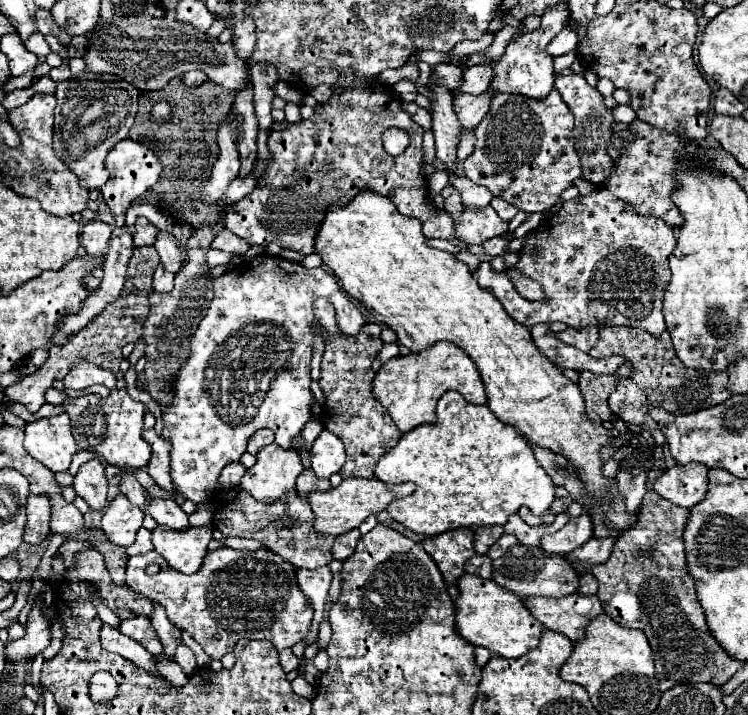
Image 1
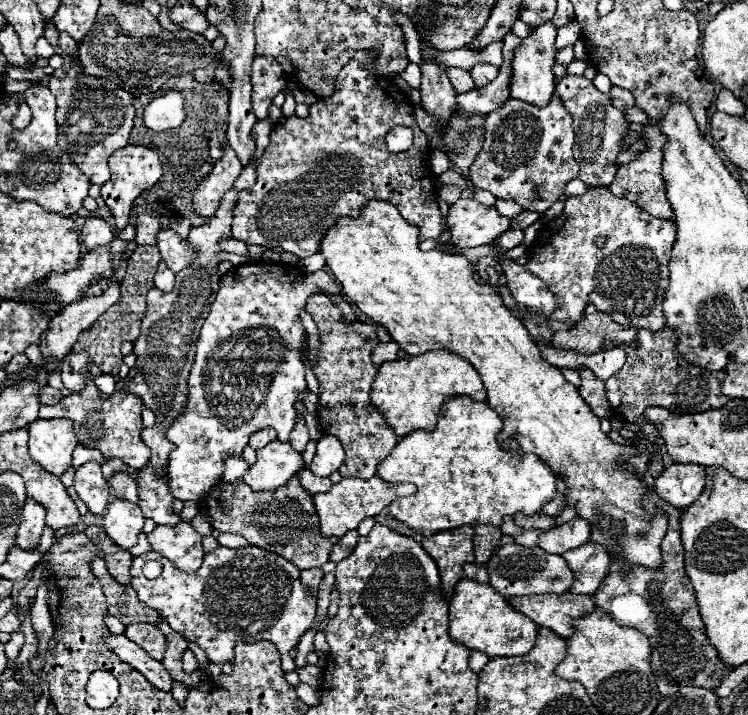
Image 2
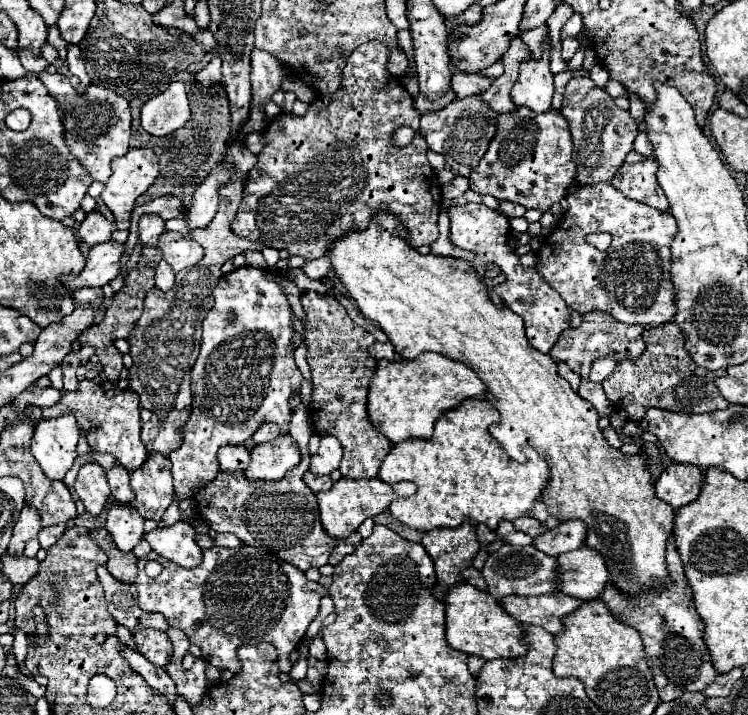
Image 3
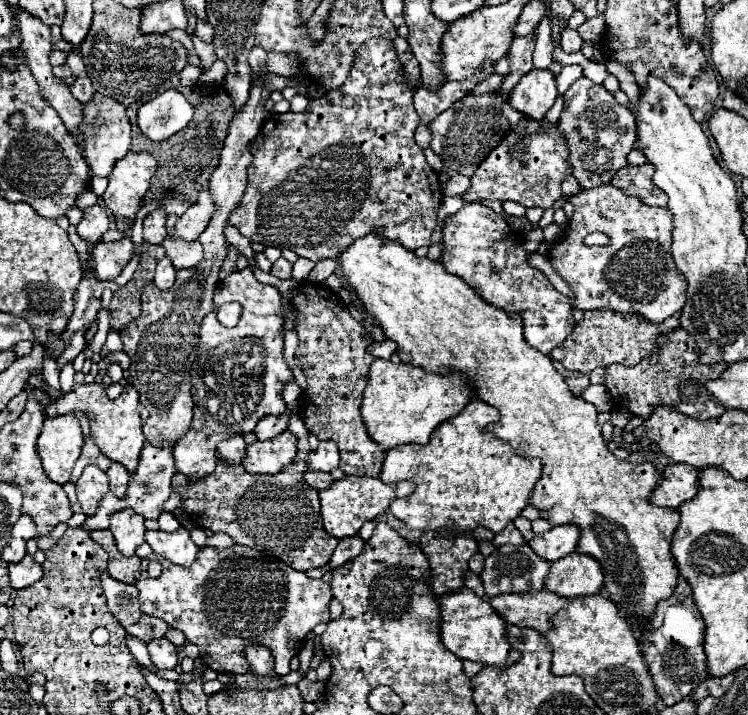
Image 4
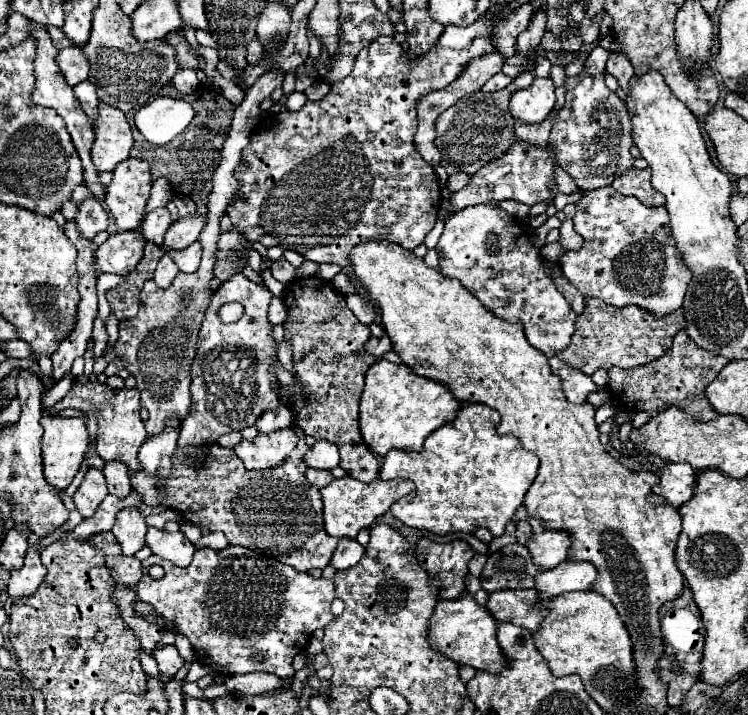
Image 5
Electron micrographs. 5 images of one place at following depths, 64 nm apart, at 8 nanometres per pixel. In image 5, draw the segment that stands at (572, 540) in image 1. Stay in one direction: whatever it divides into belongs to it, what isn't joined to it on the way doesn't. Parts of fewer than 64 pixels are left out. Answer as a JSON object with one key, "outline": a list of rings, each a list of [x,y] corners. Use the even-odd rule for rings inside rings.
{"outline":[[[566,532],[532,534],[526,542],[526,548],[534,556],[534,564],[538,564],[542,570],[548,570],[566,560],[570,550],[570,536]]]}

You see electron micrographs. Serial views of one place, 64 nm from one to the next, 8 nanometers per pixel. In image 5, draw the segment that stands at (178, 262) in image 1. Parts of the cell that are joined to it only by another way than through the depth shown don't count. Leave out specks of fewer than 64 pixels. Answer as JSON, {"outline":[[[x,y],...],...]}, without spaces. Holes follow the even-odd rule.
{"outline":[[[196,240],[192,246],[188,246],[180,252],[168,252],[168,254],[182,272],[196,272],[198,264],[200,264],[200,256],[202,256],[202,244],[200,244],[200,240]]]}

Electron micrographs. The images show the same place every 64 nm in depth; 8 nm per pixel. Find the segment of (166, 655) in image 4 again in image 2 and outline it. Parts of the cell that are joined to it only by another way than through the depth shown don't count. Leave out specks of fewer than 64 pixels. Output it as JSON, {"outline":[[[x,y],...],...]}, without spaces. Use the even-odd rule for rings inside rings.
{"outline":[[[130,624],[126,626],[126,636],[136,642],[148,656],[162,662],[166,652],[166,636],[152,624]]]}

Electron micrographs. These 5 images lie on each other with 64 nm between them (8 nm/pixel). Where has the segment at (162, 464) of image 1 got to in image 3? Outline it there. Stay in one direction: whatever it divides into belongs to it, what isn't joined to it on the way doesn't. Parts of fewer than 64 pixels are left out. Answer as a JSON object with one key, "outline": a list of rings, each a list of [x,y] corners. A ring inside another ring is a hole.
{"outline":[[[240,140],[226,142],[224,166],[234,168],[234,174],[230,176],[230,182],[218,188],[220,206],[214,220],[206,228],[190,232],[190,238],[204,248],[204,258],[196,266],[178,272],[176,284],[170,292],[162,292],[158,288],[146,292],[142,316],[138,318],[138,324],[134,324],[134,332],[130,332],[130,336],[126,338],[130,344],[130,356],[134,360],[130,368],[130,388],[140,396],[140,406],[152,412],[152,418],[146,424],[142,424],[142,442],[146,444],[148,452],[170,454],[182,442],[180,430],[184,428],[192,412],[190,370],[194,360],[198,358],[202,320],[214,306],[212,292],[218,286],[218,280],[222,278],[222,264],[240,252],[262,251],[264,247],[252,240],[242,240],[230,230],[230,222],[234,220],[244,194],[244,178],[248,176],[254,164],[256,156],[244,144],[240,144]]]}

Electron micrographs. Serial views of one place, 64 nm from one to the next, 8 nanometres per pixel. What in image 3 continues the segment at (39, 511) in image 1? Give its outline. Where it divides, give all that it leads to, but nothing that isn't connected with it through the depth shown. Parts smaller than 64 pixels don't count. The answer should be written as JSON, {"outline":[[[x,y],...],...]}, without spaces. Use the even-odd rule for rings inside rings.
{"outline":[[[30,506],[28,508],[22,508],[20,518],[18,518],[18,522],[14,526],[12,540],[8,544],[6,554],[10,554],[10,556],[24,554],[26,542],[32,540],[32,538],[36,538],[38,532],[40,532],[40,516],[38,516],[38,512],[34,508],[30,508]]]}

